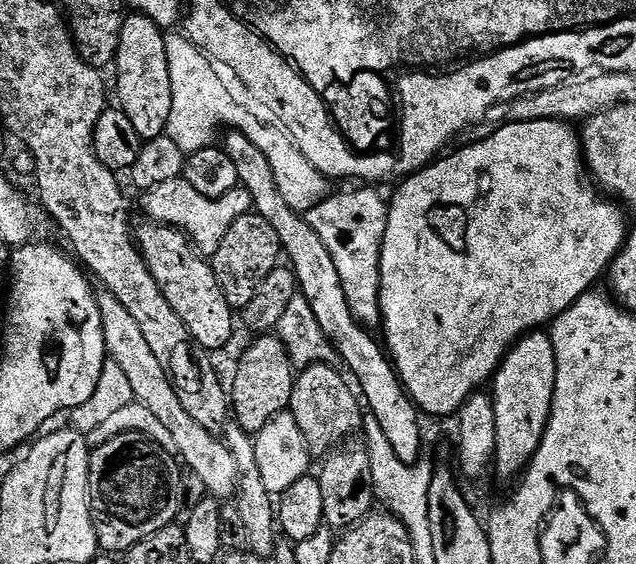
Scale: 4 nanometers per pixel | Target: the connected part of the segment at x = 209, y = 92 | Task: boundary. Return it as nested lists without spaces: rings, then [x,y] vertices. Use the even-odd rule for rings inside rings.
[[[173,30],[166,35],[167,62],[171,76],[171,116],[167,135],[179,150],[192,154],[204,148],[214,147],[217,131],[241,132],[267,156],[274,171],[275,180],[283,198],[291,210],[304,214],[319,206],[331,195],[330,177],[323,175],[297,147],[296,139],[280,127],[264,124],[243,101],[225,85],[216,72],[214,61],[206,56],[188,36]]]

